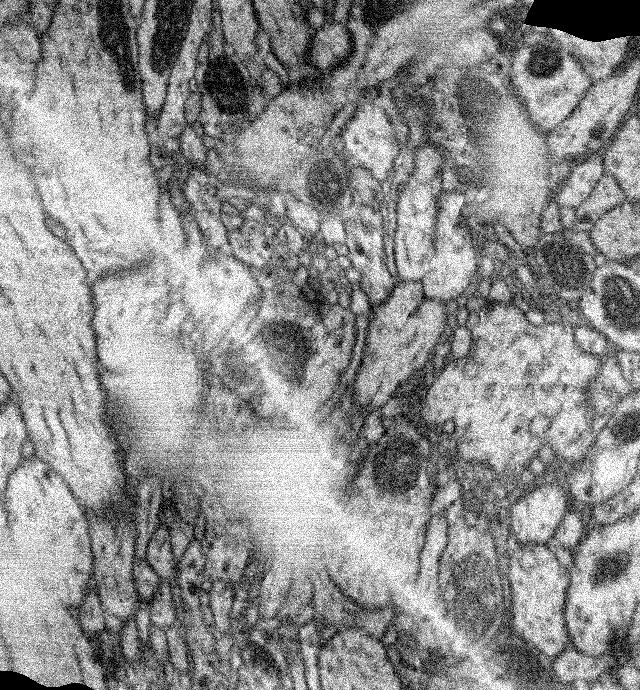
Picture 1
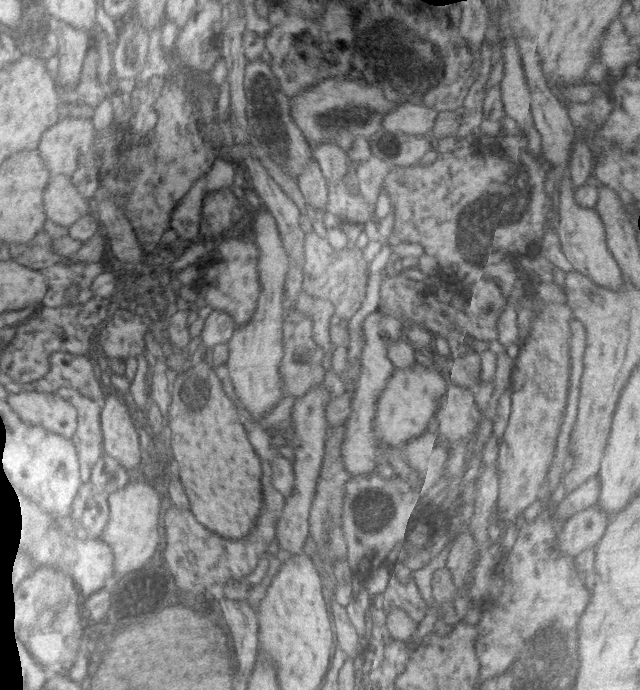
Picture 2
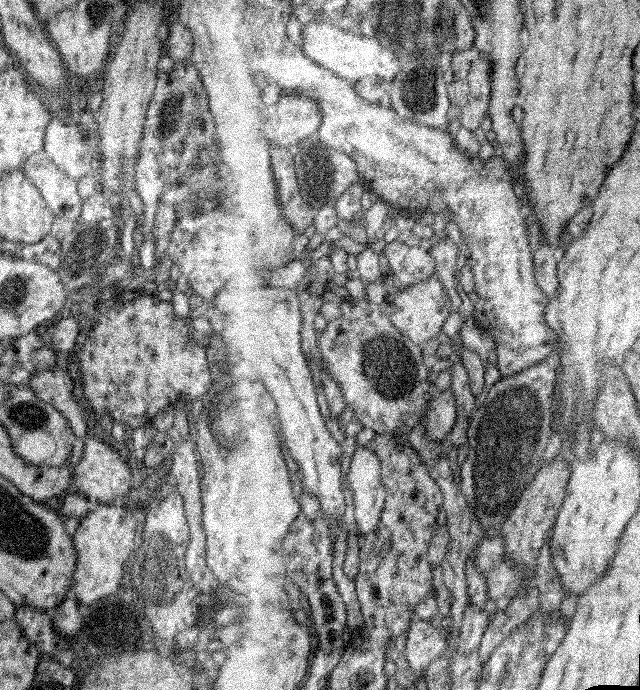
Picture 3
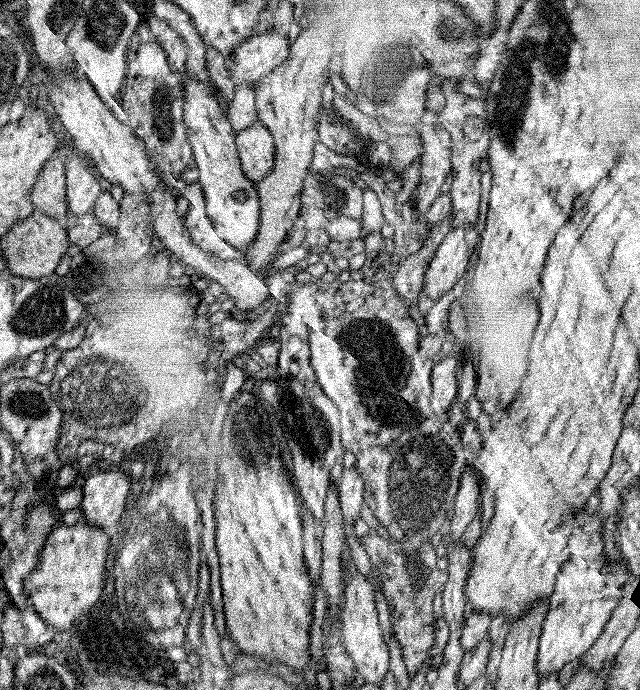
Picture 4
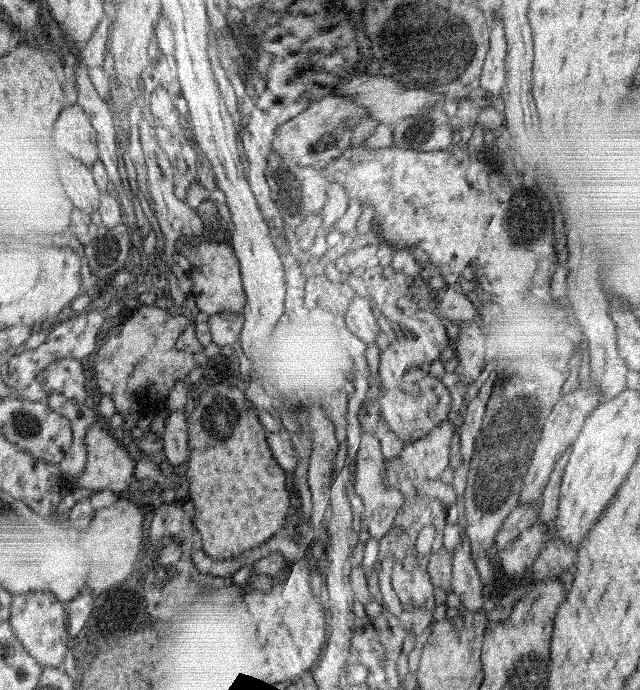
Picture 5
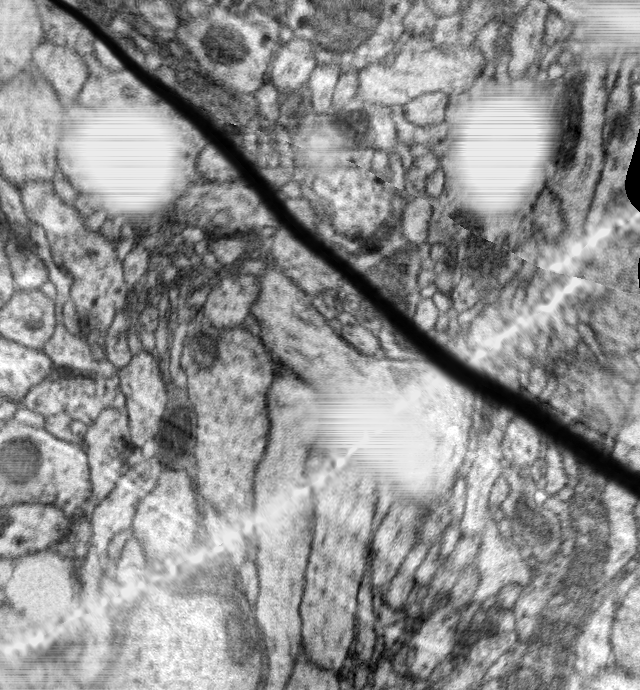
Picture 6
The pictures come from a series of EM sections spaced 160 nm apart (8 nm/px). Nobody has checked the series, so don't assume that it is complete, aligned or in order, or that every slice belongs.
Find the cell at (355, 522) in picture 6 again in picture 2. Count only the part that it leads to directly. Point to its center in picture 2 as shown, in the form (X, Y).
(296, 631)

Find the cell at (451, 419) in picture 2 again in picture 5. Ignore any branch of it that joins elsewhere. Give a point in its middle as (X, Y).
(412, 404)

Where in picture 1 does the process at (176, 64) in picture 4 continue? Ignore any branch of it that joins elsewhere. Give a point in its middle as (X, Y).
(476, 45)

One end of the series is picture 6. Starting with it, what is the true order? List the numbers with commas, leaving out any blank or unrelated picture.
6, 2, 5, 3, 1, 4

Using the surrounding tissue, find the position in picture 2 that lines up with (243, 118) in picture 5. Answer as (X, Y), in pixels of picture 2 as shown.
(244, 95)

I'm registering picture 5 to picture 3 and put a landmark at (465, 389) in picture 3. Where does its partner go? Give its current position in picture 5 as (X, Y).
(470, 390)

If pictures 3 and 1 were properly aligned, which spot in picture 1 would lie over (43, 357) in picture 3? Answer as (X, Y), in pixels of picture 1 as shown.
(603, 365)

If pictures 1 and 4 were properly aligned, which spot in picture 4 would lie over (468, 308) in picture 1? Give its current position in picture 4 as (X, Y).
(196, 284)

